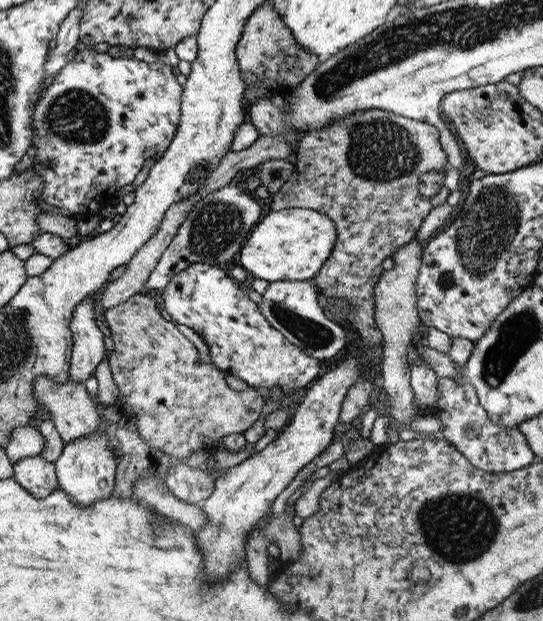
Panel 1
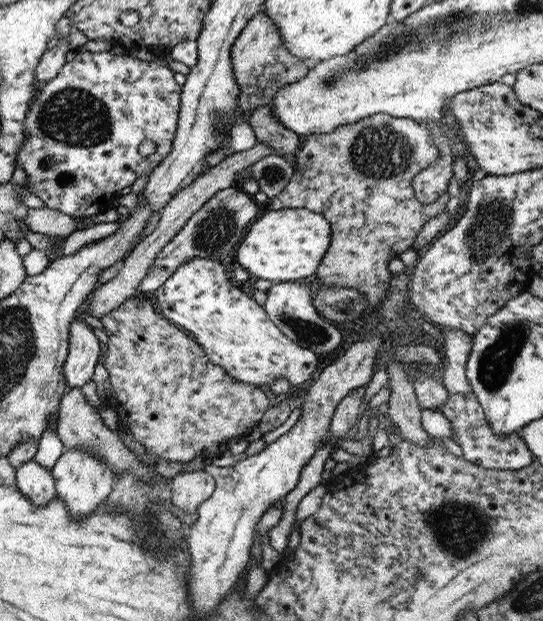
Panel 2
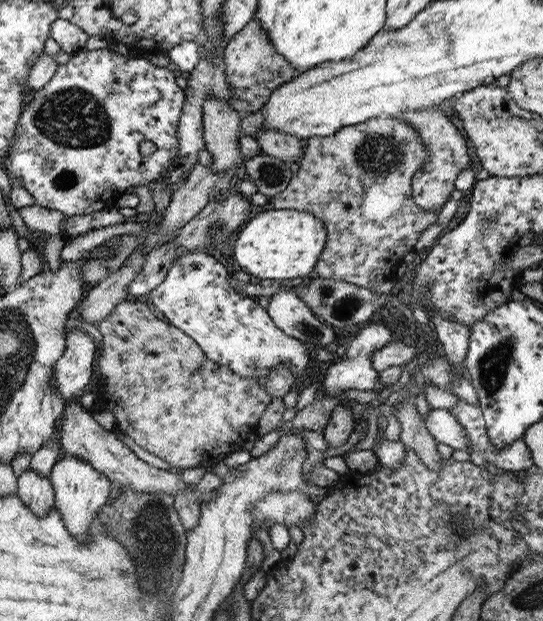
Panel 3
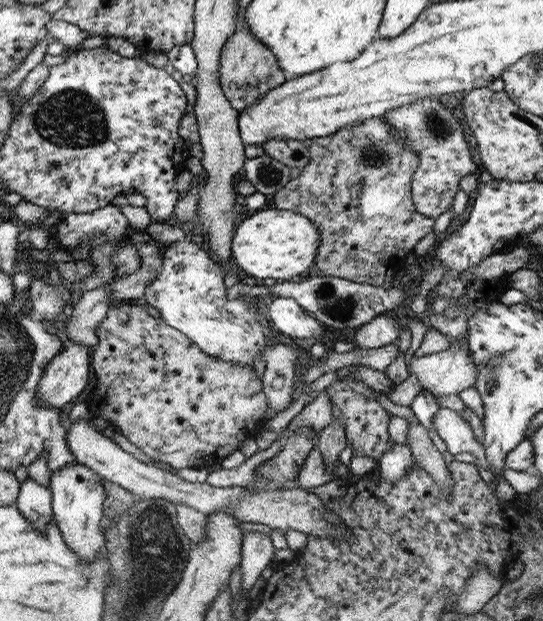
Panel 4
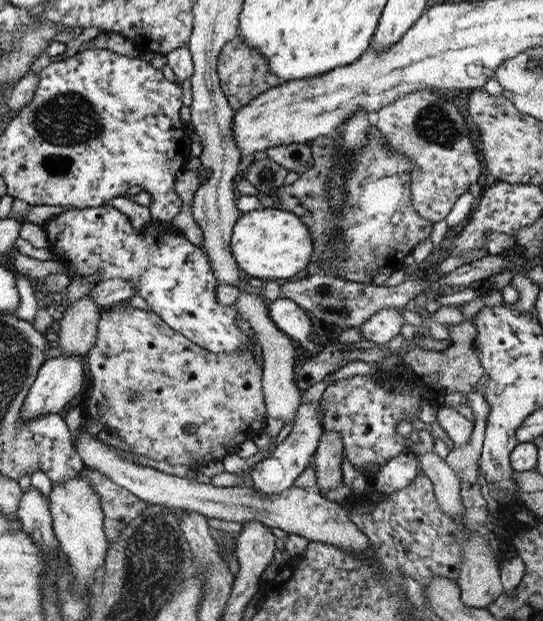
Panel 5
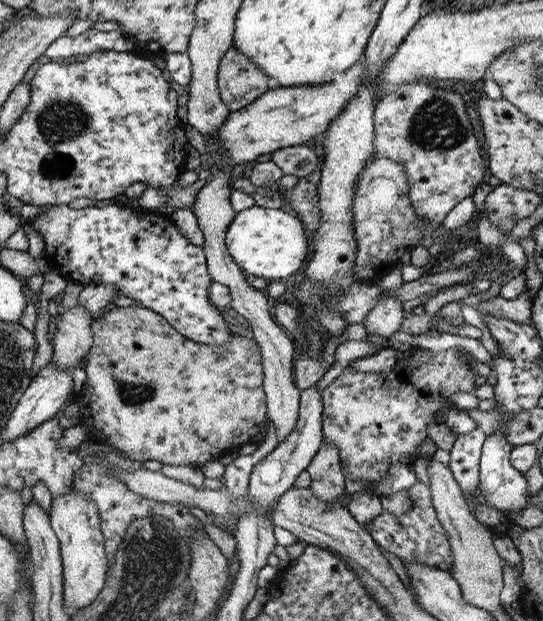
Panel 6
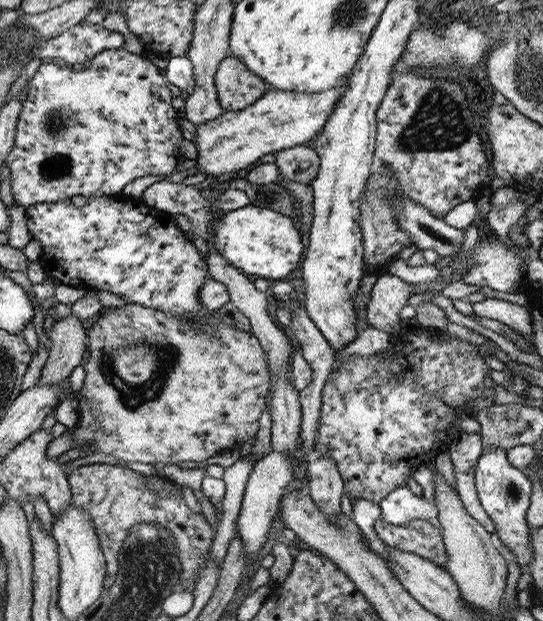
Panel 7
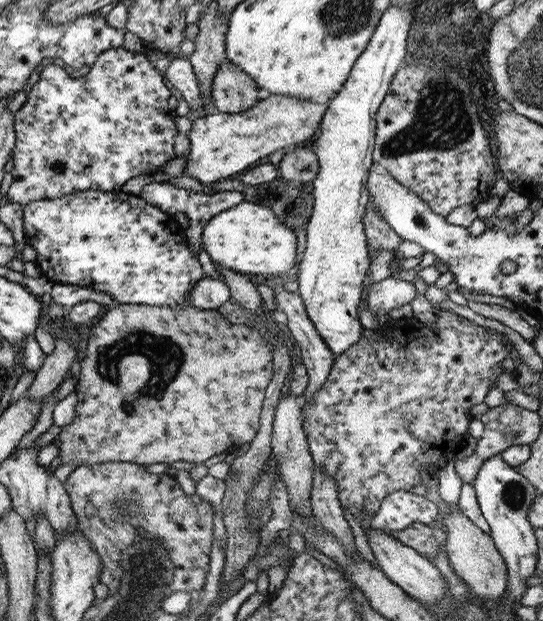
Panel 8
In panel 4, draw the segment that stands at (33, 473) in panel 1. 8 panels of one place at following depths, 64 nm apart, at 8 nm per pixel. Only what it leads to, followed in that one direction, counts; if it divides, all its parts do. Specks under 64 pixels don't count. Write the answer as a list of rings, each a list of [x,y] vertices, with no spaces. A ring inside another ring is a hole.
[[[28,477],[19,483],[16,504],[23,518],[39,532],[52,520],[51,490]]]

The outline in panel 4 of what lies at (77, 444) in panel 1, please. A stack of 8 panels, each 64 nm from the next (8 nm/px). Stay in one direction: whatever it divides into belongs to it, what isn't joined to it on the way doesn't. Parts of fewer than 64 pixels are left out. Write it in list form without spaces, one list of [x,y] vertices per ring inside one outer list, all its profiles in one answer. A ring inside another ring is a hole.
[[[79,463],[67,464],[50,475],[48,488],[51,490],[52,520],[55,520],[55,526],[65,546],[85,564],[91,562],[97,552],[106,546],[105,535],[100,528],[103,523],[102,506],[105,499],[101,477],[87,466]]]

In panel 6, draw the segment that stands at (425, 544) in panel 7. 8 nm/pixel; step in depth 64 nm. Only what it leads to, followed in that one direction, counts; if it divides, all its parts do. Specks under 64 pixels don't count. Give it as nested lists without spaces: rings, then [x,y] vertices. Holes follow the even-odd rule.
[[[417,480],[411,488],[407,488],[407,495],[411,499],[411,510],[407,510],[401,516],[391,516],[382,510],[379,516],[373,518],[363,528],[377,544],[379,550],[391,552],[403,564],[422,564],[422,566],[437,568],[449,573],[452,567],[449,540],[447,540],[447,532],[441,528],[437,520],[435,508],[431,506],[429,486]]]

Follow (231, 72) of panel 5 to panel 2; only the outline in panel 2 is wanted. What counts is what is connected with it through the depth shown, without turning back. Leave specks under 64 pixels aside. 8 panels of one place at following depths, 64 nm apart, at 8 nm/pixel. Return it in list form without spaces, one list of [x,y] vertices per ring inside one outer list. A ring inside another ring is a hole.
[[[262,11],[253,14],[247,20],[247,24],[229,49],[229,60],[231,60],[232,78],[239,90],[236,108],[242,115],[257,107],[269,105],[279,88],[303,79],[312,64],[309,60],[303,62],[297,56],[289,54],[287,46],[281,42],[277,34],[277,28]]]

